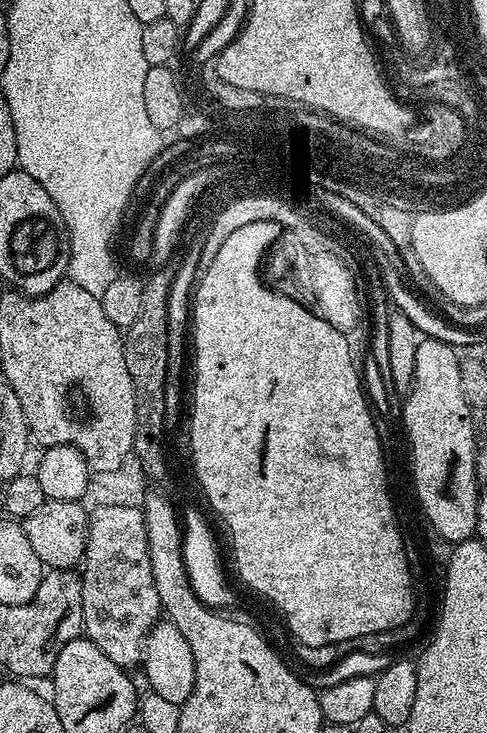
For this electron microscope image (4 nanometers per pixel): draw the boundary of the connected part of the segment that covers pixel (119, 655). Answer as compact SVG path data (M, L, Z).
M102 505L91 509L88 518L88 545L82 561L83 635L94 641L98 650L119 668L132 670L141 663L144 646L152 627L161 619L158 586L154 586L154 570L150 570L150 546L146 536L143 507L134 505Z

